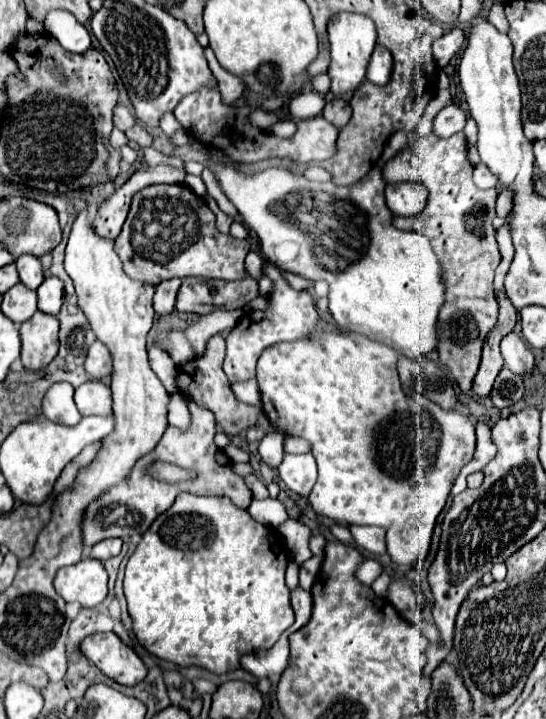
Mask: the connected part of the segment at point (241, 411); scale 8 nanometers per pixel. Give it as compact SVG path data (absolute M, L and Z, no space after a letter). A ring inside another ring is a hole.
M213 335L207 343L207 351L203 357L193 359L189 365L181 365L179 367L179 389L183 393L187 393L189 397L193 397L193 401L197 401L197 405L205 405L207 409L213 411L215 421L219 427L223 427L223 431L227 435L239 435L241 431L253 427L253 421L257 421L257 407L255 405L247 405L241 403L233 394L230 382L223 371L222 365L225 358L225 339L219 335ZM203 365L211 365L207 369L203 369Z

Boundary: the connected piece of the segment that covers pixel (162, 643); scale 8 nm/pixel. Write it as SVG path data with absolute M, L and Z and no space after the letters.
M181 493L175 503L161 513L151 527L147 529L147 533L143 535L141 543L137 545L135 553L129 557L127 567L125 567L125 597L127 597L127 607L129 607L129 615L133 619L133 631L139 639L139 643L153 655L157 655L159 659L171 661L175 665L199 665L205 667L217 675L233 671L239 667L239 657L251 651L259 651L259 649L269 649L273 643L277 643L279 635L295 621L291 603L289 603L289 589L285 585L285 567L289 563L289 557L285 553L285 547L281 543L281 537L277 531L257 523L247 511L237 509L227 497L195 497L191 493Z

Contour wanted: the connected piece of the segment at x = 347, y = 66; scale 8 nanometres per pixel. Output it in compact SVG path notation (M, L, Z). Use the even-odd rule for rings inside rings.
M337 13L327 25L329 31L329 43L331 43L331 65L329 65L329 77L331 77L331 93L353 93L367 75L369 57L373 53L373 47L377 43L377 31L369 17L363 17L361 13Z

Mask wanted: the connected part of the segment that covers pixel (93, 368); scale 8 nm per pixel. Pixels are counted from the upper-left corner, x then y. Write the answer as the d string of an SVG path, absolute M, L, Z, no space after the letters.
M95 341L95 343L89 347L87 359L85 359L85 369L87 369L87 373L89 373L91 377L95 377L95 379L101 379L101 377L111 375L111 371L113 371L111 353L109 353L109 349L107 349L101 341Z

